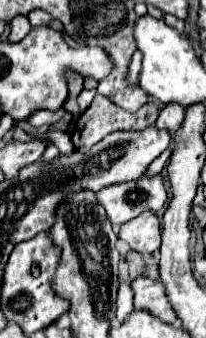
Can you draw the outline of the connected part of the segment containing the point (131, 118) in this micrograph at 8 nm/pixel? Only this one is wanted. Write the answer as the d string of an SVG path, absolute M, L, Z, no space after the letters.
M96 94L88 110L78 118L72 132L72 142L78 152L86 152L92 144L98 144L106 134L120 128L146 128L150 122L156 122L158 108L148 102L138 112L126 112L110 102L106 96Z

